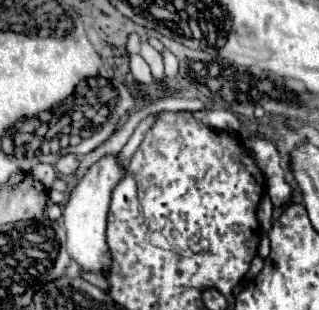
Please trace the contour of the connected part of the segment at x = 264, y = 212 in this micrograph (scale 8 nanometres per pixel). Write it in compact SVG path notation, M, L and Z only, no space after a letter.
M263 196L261 204L257 208L257 218L259 218L259 222L261 222L261 226L263 226L265 232L269 232L269 228L271 228L271 210L273 210L273 206L271 206L269 198Z

